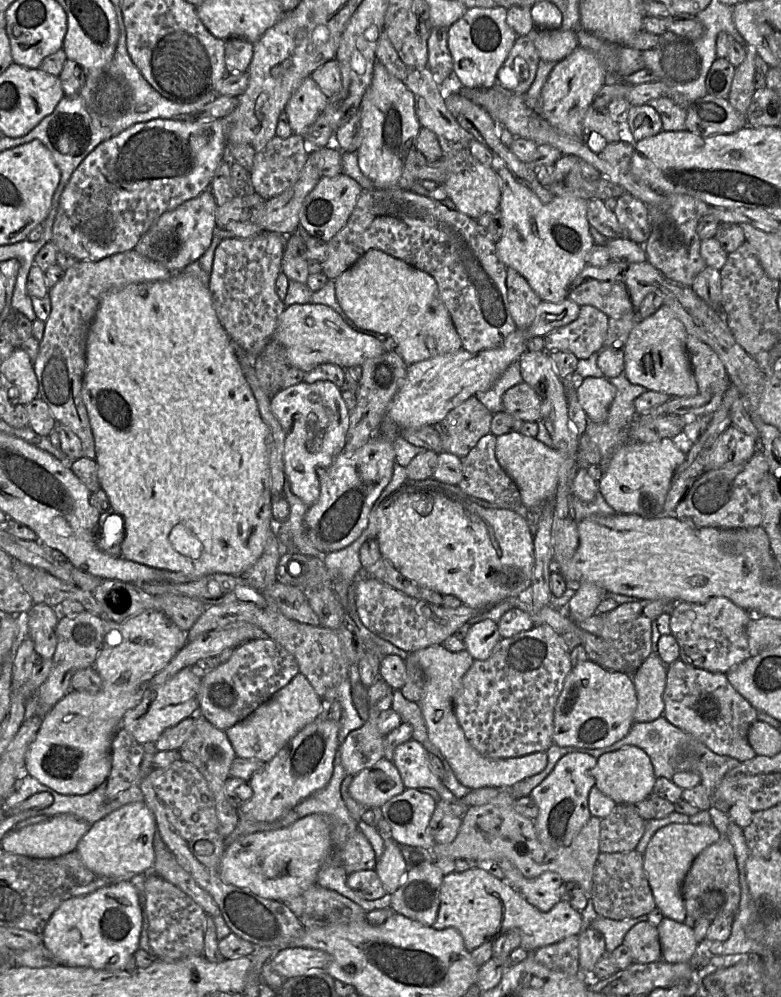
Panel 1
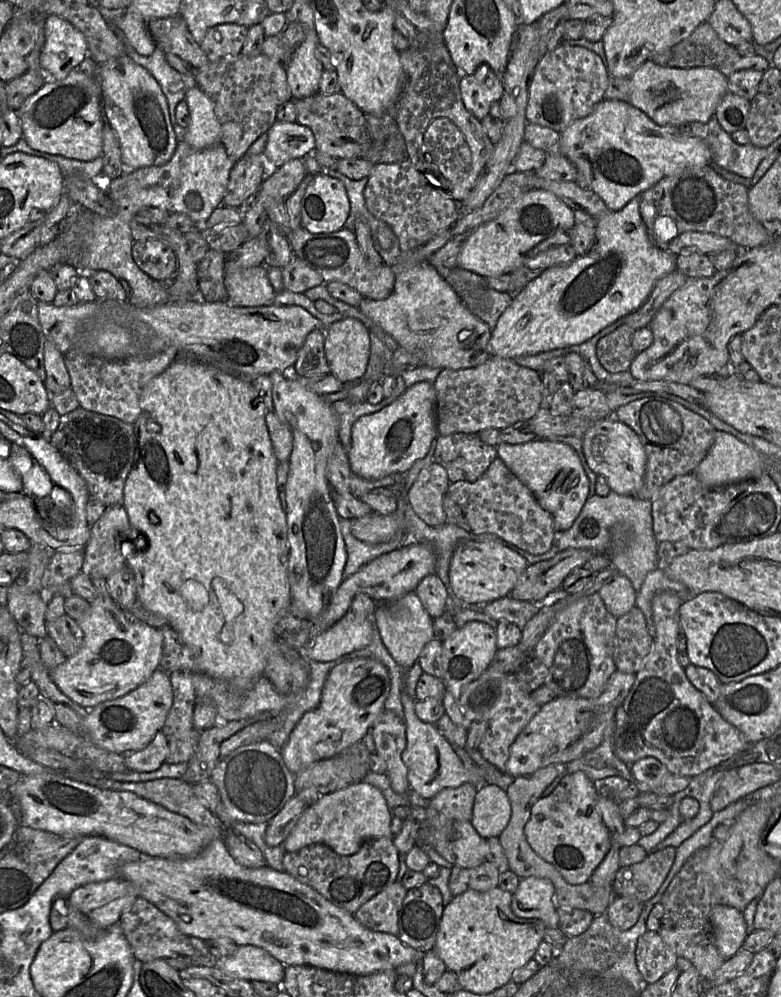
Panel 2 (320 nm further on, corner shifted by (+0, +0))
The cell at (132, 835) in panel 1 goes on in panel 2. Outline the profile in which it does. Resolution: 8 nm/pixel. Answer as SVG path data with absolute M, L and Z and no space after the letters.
M123 878L89 883L76 888L69 904L99 929L119 923L125 909L137 898L136 887Z

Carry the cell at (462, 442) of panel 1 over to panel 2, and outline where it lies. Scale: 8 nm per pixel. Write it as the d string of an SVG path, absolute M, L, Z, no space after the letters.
M476 433L437 437L434 461L445 468L450 483L477 481L496 457L497 448L485 444Z

